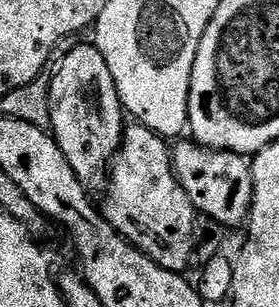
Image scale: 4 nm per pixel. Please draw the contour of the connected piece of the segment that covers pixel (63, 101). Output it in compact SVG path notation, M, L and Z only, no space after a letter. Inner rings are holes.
M81 42L70 54L59 57L60 65L56 73L50 76L48 86L48 105L50 106L50 118L52 123L50 131L56 137L62 154L66 154L66 162L78 174L78 178L89 193L96 194L96 191L103 189L110 179L109 161L115 157L120 150L120 141L124 139L126 127L126 113L120 102L120 95L114 86L114 74L110 74L110 66L106 66L106 58L96 48L95 43Z

